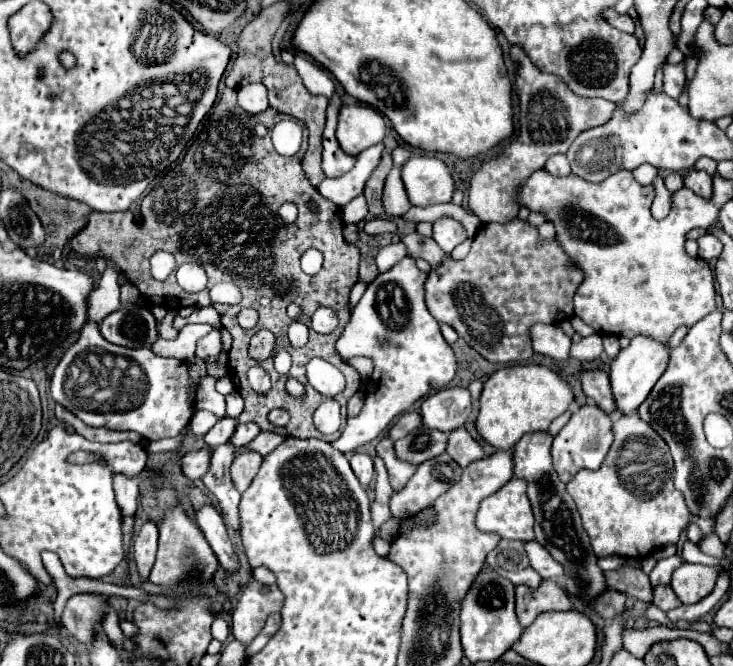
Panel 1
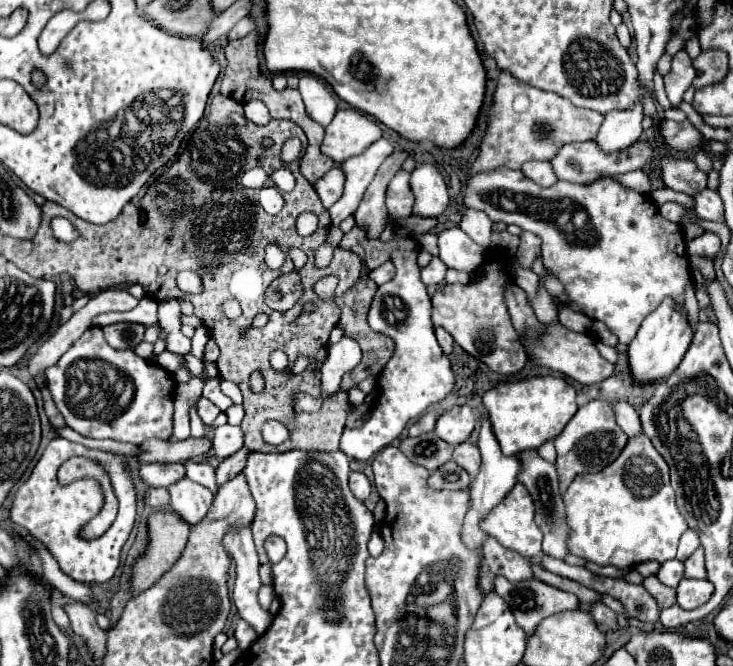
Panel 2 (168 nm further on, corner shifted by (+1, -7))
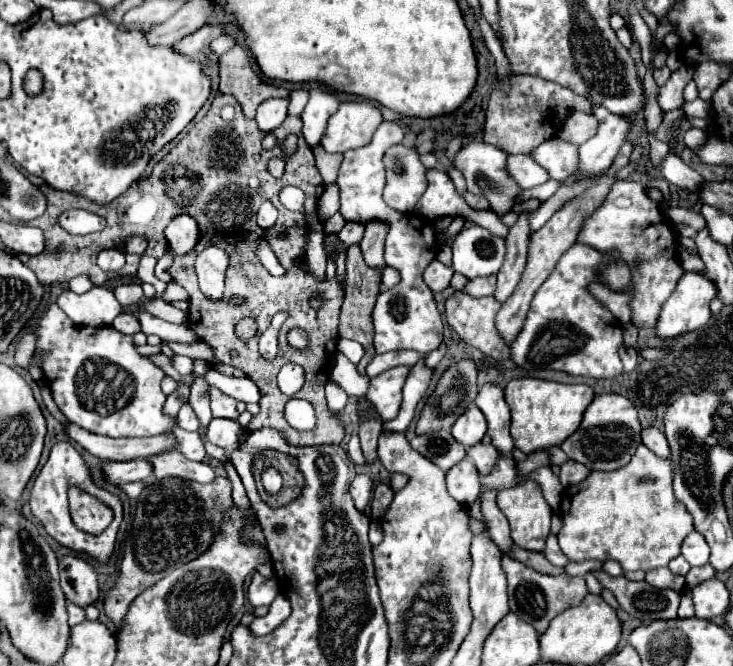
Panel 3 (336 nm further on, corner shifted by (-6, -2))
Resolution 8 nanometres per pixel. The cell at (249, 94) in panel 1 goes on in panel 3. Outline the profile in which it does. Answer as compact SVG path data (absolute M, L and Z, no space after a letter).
M268 99L256 111L258 129L264 133L274 131L288 117L289 99Z

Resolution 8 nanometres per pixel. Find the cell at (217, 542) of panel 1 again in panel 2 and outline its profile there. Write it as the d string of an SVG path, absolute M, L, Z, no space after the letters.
M183 478L181 482L169 486L169 494L171 508L191 526L197 526L207 516L207 510L213 502L213 494L205 486L199 486L189 478Z

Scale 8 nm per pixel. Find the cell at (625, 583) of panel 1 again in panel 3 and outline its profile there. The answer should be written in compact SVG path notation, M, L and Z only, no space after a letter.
M602 571L594 573L602 587L610 589L618 599L620 607L640 619L640 621L658 621L658 619L676 619L680 605L680 593L674 589L654 589L646 581L634 583L626 577L610 577Z

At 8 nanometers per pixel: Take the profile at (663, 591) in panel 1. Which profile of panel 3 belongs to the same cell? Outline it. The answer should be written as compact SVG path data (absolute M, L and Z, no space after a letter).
M668 567L660 569L650 569L646 573L646 583L650 583L656 589L674 589L674 591L684 591L684 577L670 573Z

